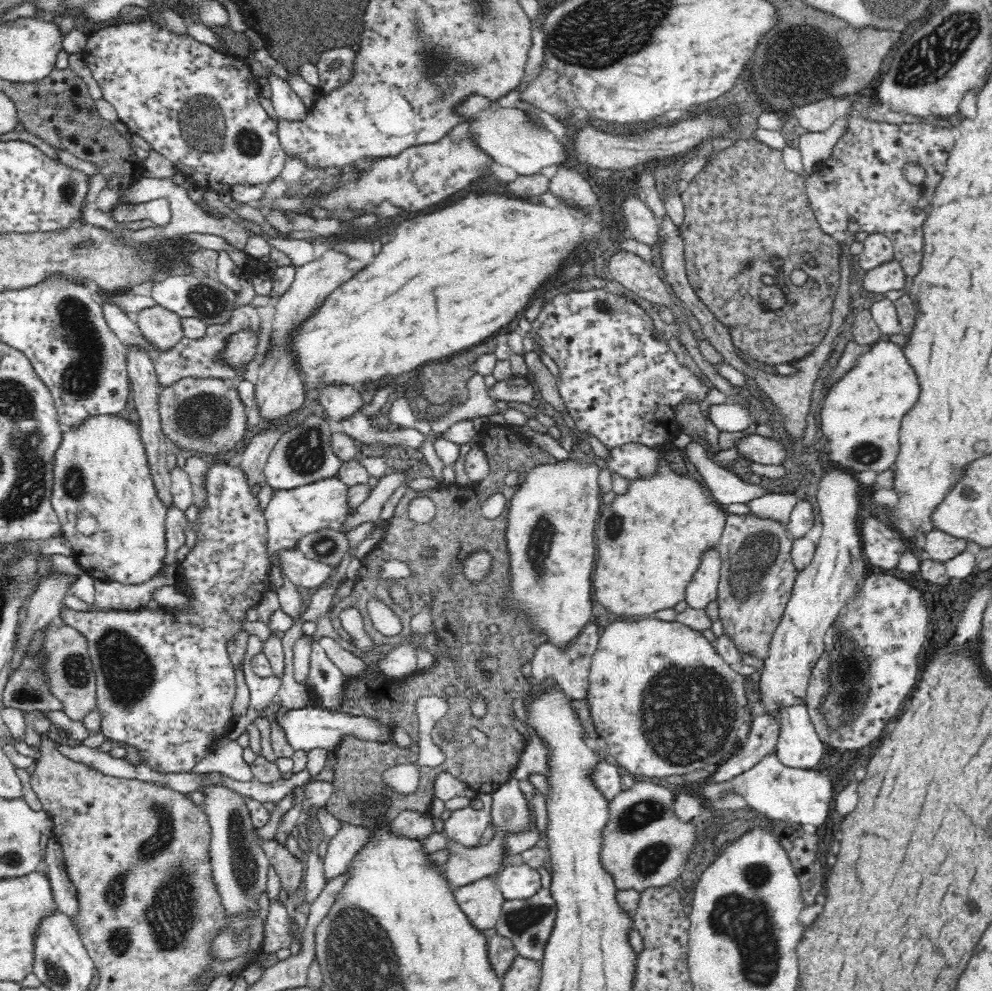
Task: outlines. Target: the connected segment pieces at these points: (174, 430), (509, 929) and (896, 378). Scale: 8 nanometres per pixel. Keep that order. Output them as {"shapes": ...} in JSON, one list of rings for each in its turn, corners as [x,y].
{"shapes":[[[[186,378],[162,387],[159,396],[161,426],[170,444],[186,450],[225,456],[239,449],[248,430],[246,406],[236,386],[225,379]]],[[[547,888],[541,889],[524,900],[505,899],[502,908],[502,915],[497,920],[495,926],[497,933],[510,938],[518,949],[518,954],[532,960],[541,960],[546,944],[546,939],[550,934],[555,917],[555,905],[550,891]]],[[[878,339],[866,349],[856,366],[828,390],[822,402],[822,432],[834,442],[827,445],[831,460],[855,471],[882,472],[893,468],[900,454],[900,430],[904,416],[920,400],[920,379],[905,354],[905,347]]]]}

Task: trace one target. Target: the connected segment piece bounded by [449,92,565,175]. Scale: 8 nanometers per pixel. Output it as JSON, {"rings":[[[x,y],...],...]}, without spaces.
{"rings":[[[470,92],[456,104],[451,105],[449,112],[459,123],[466,124],[467,140],[490,162],[498,166],[508,166],[516,170],[519,175],[531,175],[540,173],[542,168],[554,164],[565,164],[562,141],[546,132],[526,112],[504,108],[500,99],[490,99],[489,96]]]}

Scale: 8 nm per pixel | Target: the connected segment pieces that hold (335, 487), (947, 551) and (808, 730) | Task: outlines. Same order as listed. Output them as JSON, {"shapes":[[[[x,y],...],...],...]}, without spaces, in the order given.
{"shapes":[[[[340,475],[322,477],[312,484],[305,484],[290,491],[275,490],[267,508],[265,518],[268,526],[270,554],[280,549],[291,548],[302,538],[324,531],[347,533],[349,516],[356,507],[350,503],[350,488]]],[[[928,530],[919,542],[919,550],[926,558],[946,562],[965,550],[967,540],[955,539],[939,530]]],[[[778,703],[773,713],[781,722],[777,757],[789,768],[814,768],[826,746],[818,738],[805,706]]]]}

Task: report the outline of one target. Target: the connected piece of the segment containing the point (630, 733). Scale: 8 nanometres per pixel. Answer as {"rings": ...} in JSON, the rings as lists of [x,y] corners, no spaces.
{"rings":[[[652,618],[638,620],[638,622],[615,621],[600,630],[597,649],[592,656],[589,689],[585,700],[589,706],[597,736],[604,740],[604,744],[607,746],[606,751],[618,762],[618,766],[634,776],[662,778],[665,783],[666,778],[686,776],[686,774],[694,774],[700,770],[707,770],[714,774],[725,761],[734,756],[737,750],[738,734],[740,734],[742,726],[748,724],[748,718],[750,718],[748,700],[744,692],[746,692],[745,678],[730,668],[730,665],[716,652],[716,648],[704,637],[704,634],[677,620],[668,622],[660,618]]]}

